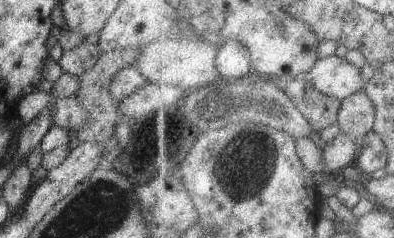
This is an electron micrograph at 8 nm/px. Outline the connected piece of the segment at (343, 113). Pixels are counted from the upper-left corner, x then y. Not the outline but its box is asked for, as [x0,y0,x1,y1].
[339,90,377,143]

